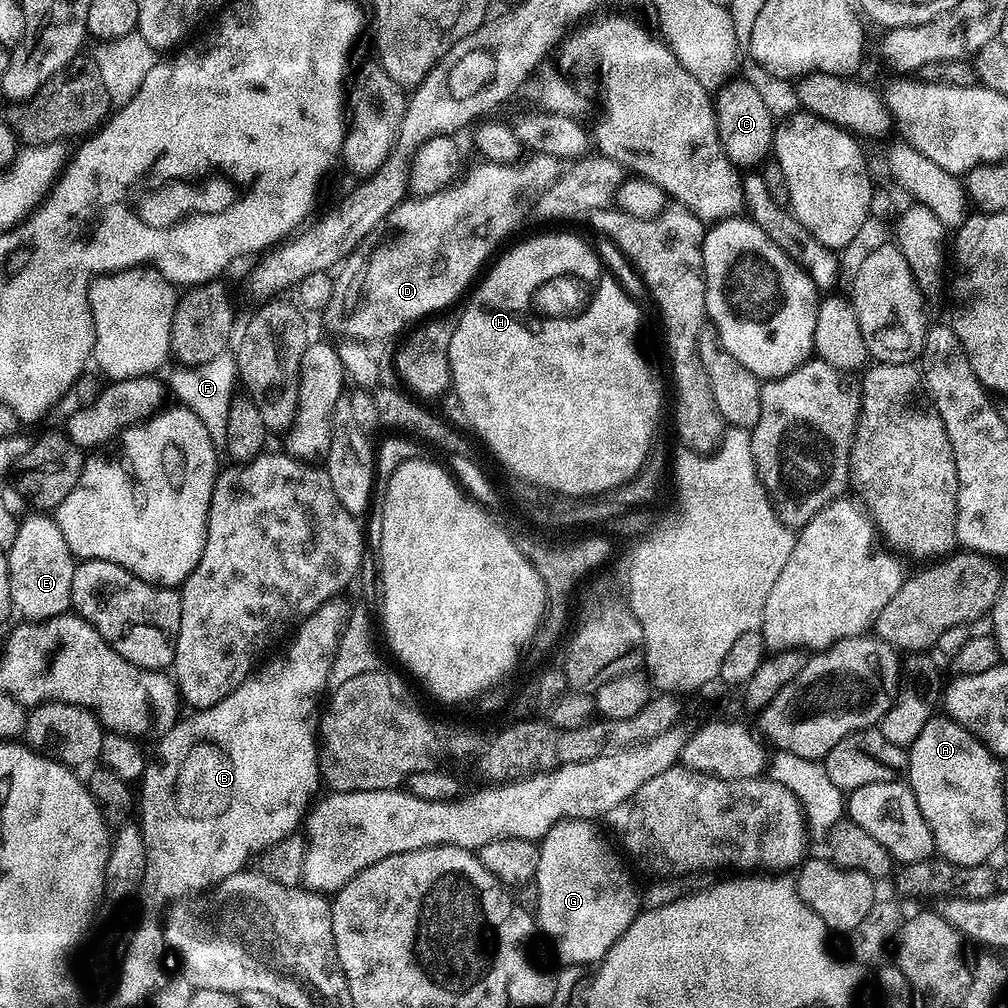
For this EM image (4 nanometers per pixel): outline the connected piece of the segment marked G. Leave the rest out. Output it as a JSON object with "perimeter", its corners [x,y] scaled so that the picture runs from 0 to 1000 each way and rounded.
{"perimeter":[[[559,813],[548,820],[535,834],[534,863],[532,880],[532,901],[530,909],[537,926],[548,932],[548,940],[557,953],[557,957],[590,957],[621,927],[621,923],[630,915],[637,904],[637,885],[627,874],[625,866],[615,854],[616,846],[603,838],[604,830],[591,822],[585,813]]]}

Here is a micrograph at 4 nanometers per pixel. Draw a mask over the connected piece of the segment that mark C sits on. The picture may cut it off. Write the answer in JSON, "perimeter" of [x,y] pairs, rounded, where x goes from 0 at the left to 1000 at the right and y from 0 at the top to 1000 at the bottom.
{"perimeter":[[[721,78],[708,91],[714,144],[718,146],[718,151],[727,164],[746,163],[742,165],[750,165],[750,162],[753,164],[759,158],[758,154],[766,151],[768,118],[766,119],[766,111],[762,108],[757,93],[744,80],[730,78]]]}

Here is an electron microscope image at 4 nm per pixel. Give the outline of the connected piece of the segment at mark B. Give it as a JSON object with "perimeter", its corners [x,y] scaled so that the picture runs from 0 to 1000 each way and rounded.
{"perimeter":[[[337,593],[325,595],[312,610],[305,611],[303,615],[298,616],[289,632],[291,635],[290,640],[286,643],[286,651],[278,651],[275,655],[268,656],[266,660],[263,658],[261,662],[251,666],[249,671],[242,674],[227,690],[220,692],[220,696],[187,708],[190,710],[184,709],[175,715],[175,719],[164,730],[158,731],[159,758],[148,757],[137,778],[137,816],[145,841],[144,869],[137,884],[137,893],[142,900],[144,897],[147,901],[163,901],[170,893],[179,893],[182,889],[195,888],[194,890],[197,890],[199,887],[205,886],[232,867],[243,864],[249,858],[246,856],[249,855],[250,849],[252,853],[265,845],[267,841],[271,841],[276,835],[280,835],[280,831],[291,828],[297,822],[294,821],[297,817],[299,820],[300,814],[311,797],[310,789],[313,788],[313,781],[318,781],[319,778],[315,753],[315,703],[319,698],[319,690],[317,694],[316,687],[326,682],[328,661],[337,630],[340,629],[343,602],[341,603],[339,596],[340,594]]]}

